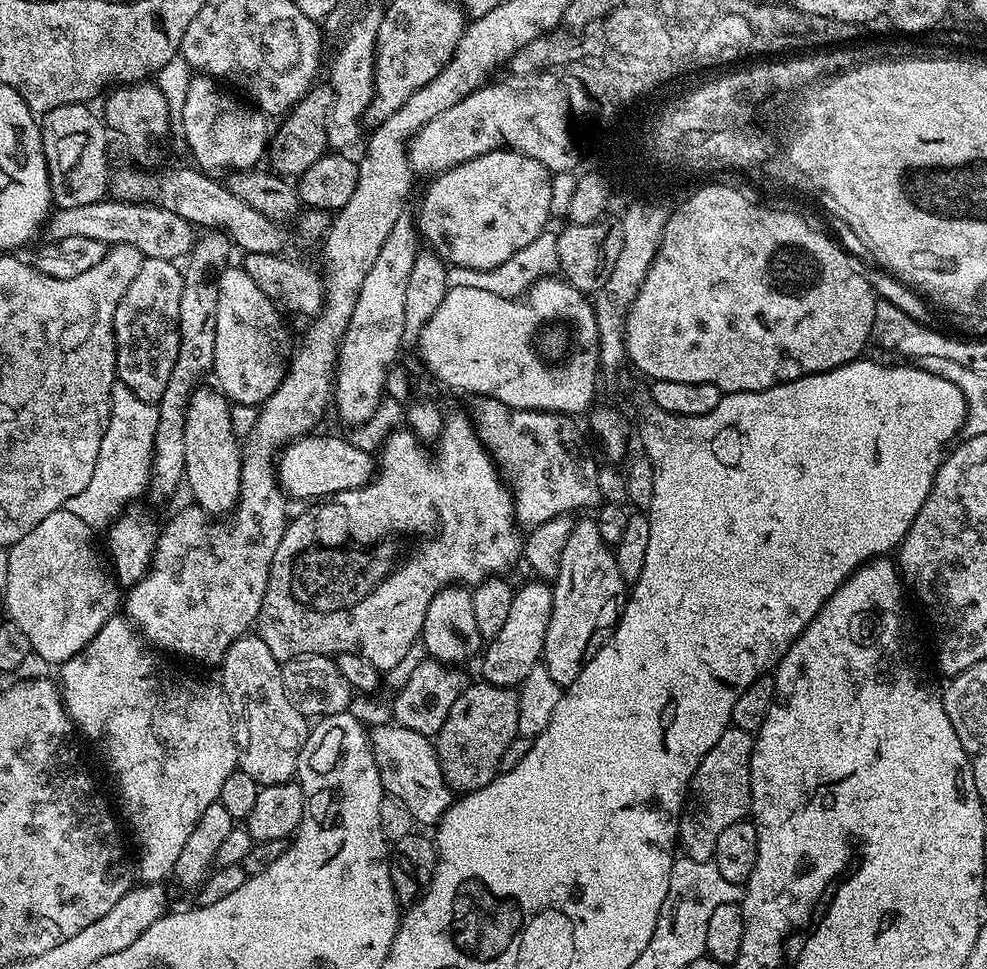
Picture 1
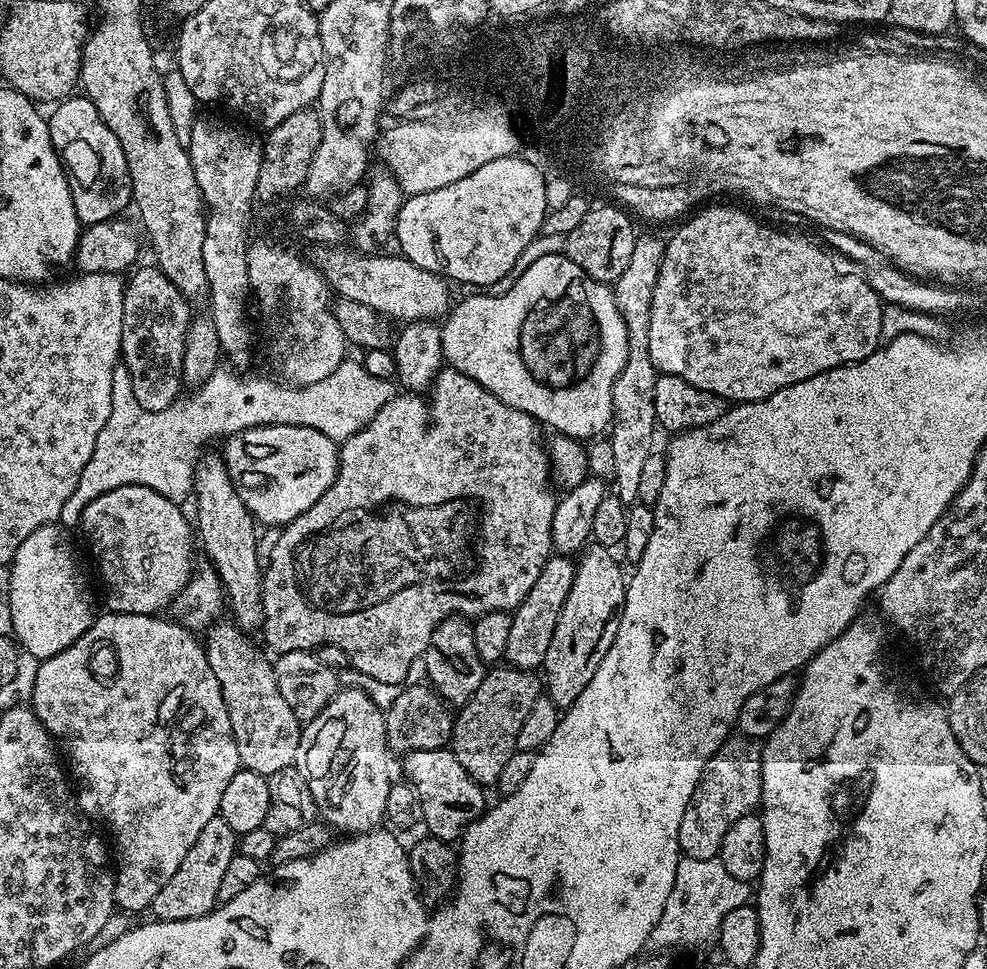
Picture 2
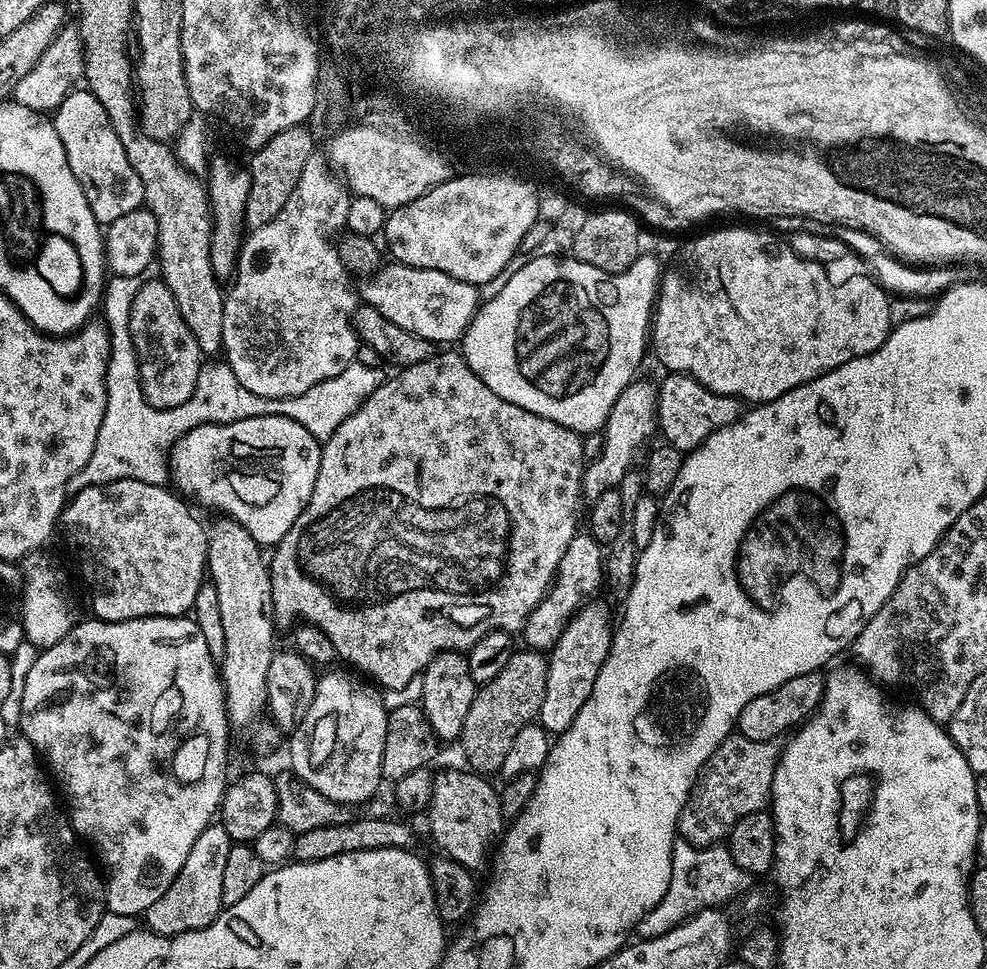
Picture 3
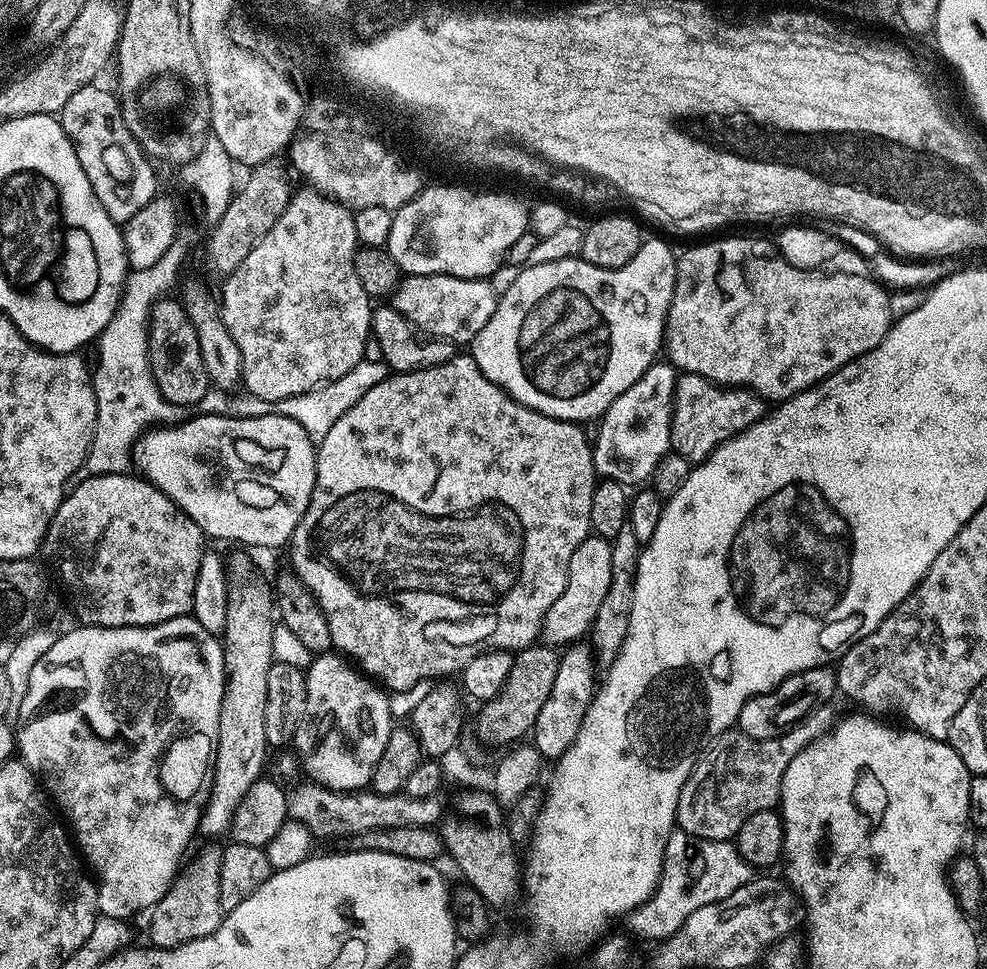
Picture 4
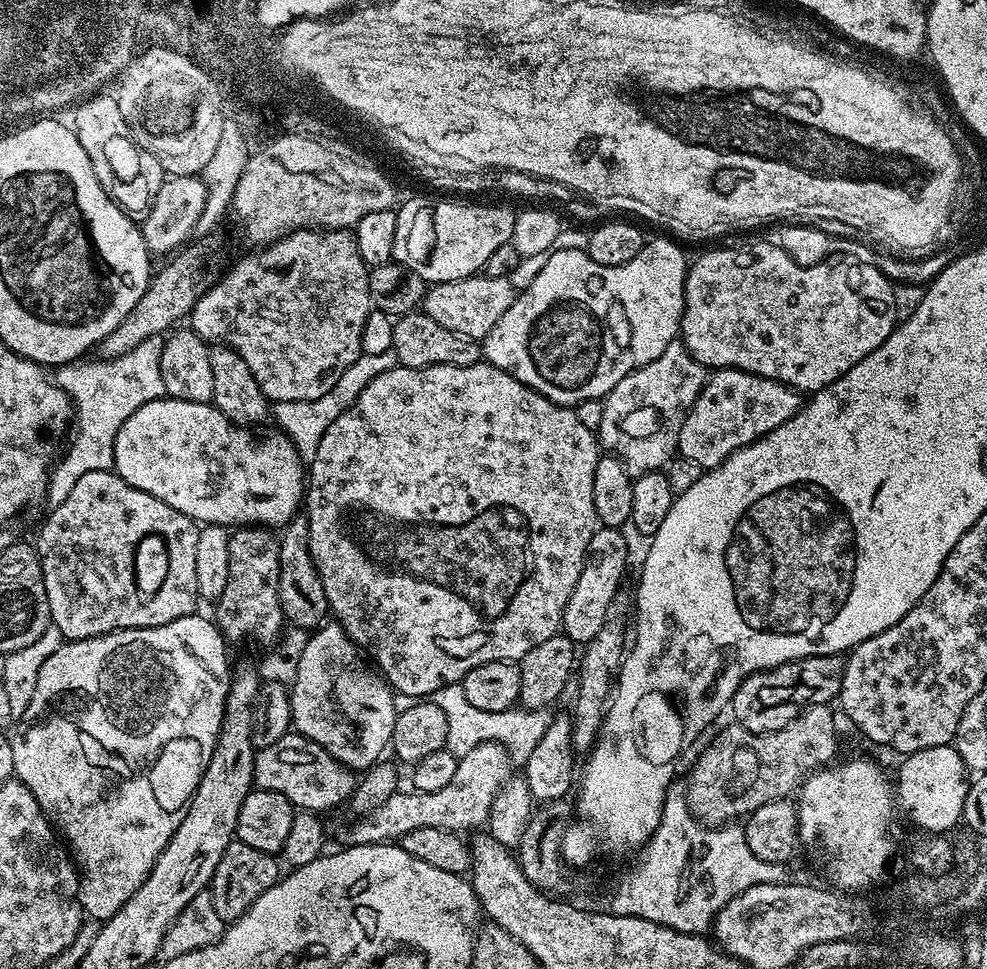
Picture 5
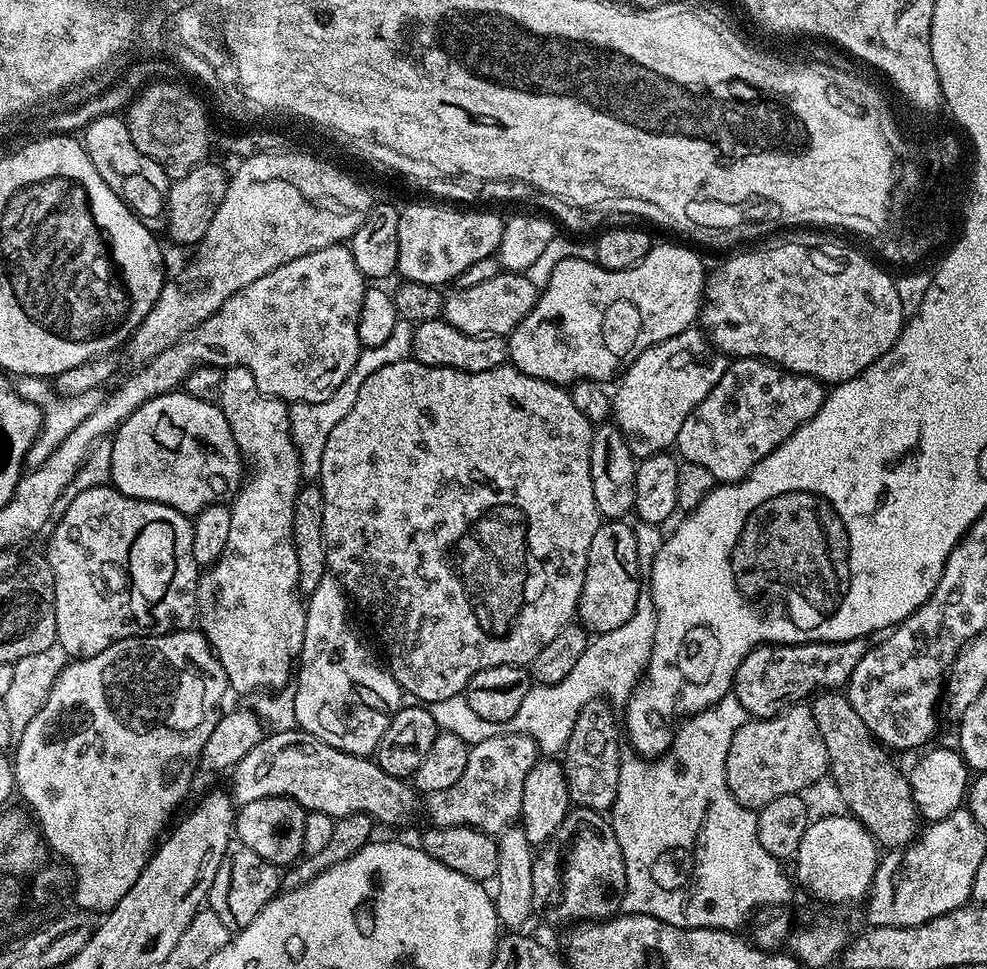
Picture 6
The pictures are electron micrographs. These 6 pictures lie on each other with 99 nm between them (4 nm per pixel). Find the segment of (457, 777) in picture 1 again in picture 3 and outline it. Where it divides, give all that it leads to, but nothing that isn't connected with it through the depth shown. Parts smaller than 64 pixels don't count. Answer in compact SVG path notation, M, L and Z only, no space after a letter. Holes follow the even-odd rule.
M513 651L510 662L506 662L502 669L502 674L498 674L498 678L477 691L474 702L466 713L458 747L468 758L469 767L479 775L492 776L499 773L518 730L533 723L540 715L542 698L546 698L548 658L543 652L523 651Z

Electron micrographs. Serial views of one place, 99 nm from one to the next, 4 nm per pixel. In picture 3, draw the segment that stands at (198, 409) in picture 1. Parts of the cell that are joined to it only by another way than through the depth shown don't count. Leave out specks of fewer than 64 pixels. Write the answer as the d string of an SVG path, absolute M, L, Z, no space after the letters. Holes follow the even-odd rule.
M216 518L213 522L212 528L207 529L208 533L208 567L206 569L207 579L218 590L218 614L222 614L222 638L224 639L224 655L219 657L218 660L218 675L224 686L224 708L228 711L228 723L233 729L244 728L260 711L264 712L268 698L267 698L267 674L269 673L269 667L271 658L274 655L274 647L272 643L276 640L278 635L278 629L276 621L272 619L274 614L274 602L272 601L272 574L270 571L269 561L266 556L263 556L261 545L257 544L256 539L250 534L250 530L246 530L244 526L239 524L238 521L231 518Z

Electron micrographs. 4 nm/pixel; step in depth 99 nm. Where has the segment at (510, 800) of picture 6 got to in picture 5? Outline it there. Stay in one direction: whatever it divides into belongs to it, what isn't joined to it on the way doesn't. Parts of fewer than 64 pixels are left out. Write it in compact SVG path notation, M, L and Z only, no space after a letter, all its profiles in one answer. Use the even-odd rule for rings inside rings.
M479 744L470 750L470 754L459 757L458 770L454 770L452 779L443 790L418 792L415 790L397 790L374 814L364 814L352 818L337 830L336 836L344 846L354 844L386 844L399 841L400 837L418 830L422 826L434 826L437 830L450 830L468 834L471 828L483 829L488 823L490 806L494 794L510 778L510 761L507 752L498 744Z

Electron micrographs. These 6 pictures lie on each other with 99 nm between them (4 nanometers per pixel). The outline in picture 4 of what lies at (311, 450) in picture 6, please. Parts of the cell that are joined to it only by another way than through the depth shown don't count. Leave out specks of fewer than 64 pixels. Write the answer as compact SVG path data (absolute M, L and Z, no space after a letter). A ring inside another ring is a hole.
M363 359L357 362L354 370L342 374L342 378L327 381L320 387L314 388L306 394L298 394L294 398L263 400L251 394L240 396L241 394L210 390L200 400L198 408L201 413L214 416L237 416L238 418L281 416L282 418L292 418L294 422L298 422L298 426L302 426L302 430L306 430L306 434L313 444L318 446L322 442L322 438L326 438L330 426L334 426L334 422L338 422L338 418L342 418L342 414L346 414L346 410L350 410L350 406L354 406L354 402L358 402L358 398L363 398L373 386L378 386L378 382L382 382L389 374L390 369L383 360L370 362Z

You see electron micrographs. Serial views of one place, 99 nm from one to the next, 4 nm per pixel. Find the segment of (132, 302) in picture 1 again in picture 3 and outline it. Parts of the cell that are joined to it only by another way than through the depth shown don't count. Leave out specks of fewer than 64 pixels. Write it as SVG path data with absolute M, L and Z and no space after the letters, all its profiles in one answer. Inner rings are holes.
M145 279L134 296L134 306L130 310L130 334L134 338L140 385L146 402L155 408L173 408L182 406L182 402L194 394L202 353L198 342L194 342L194 334L190 334L190 326L186 326L186 318L182 318L178 310L174 294L170 294L163 279L155 279Z

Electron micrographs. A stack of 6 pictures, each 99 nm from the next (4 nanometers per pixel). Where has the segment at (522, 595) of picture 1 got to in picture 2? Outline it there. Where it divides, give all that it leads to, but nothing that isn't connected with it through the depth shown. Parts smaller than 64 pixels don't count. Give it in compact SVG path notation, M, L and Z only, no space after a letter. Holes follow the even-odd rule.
M559 554L548 557L546 566L542 566L542 574L538 574L538 582L530 586L530 594L526 594L511 613L510 634L504 651L504 660L511 667L536 670L543 665L546 650L550 650L550 638L554 638L554 626L558 626L558 614L562 614L575 573L576 565L569 557Z

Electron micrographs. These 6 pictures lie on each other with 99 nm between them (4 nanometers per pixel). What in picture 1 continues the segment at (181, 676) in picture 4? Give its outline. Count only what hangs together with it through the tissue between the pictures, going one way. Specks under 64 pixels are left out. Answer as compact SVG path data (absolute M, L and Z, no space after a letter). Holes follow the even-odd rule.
M117 614L113 616L111 620L106 622L106 626L102 626L102 630L98 630L98 634L94 634L94 638L84 647L83 652L74 654L69 660L65 660L63 664L59 665L58 668L58 672L60 672L58 687L62 693L64 709L66 709L68 712L69 718L72 720L73 725L79 729L79 731L81 728L81 730L84 731L90 739L97 740L97 742L105 748L108 754L108 760L110 763L112 763L112 772L114 775L116 775L117 786L120 787L120 800L122 803L124 803L124 812L126 815L128 815L128 824L130 827L132 827L132 832L134 835L136 835L136 840L138 843L140 843L141 850L144 851L144 853L142 853L140 856L140 868L138 864L138 876L139 879L141 876L141 881L143 881L144 884L158 884L167 881L167 876L169 875L171 877L173 873L175 873L176 863L178 862L178 854L182 854L182 846L186 846L186 841L190 839L190 834L194 830L194 826L198 822L198 818L202 818L203 812L206 811L206 806L210 806L212 803L214 803L214 789L217 787L218 782L227 778L231 772L237 771L238 768L236 759L236 735L232 729L232 711L228 709L228 700L224 697L223 691L216 689L215 692L214 689L207 688L207 686L204 684L184 684L181 686L181 688L179 688L179 686L176 685L174 681L163 680L163 678L160 677L160 668L158 665L156 665L156 660L154 657L152 657L152 655L154 655L153 649L149 647L149 645L145 643L145 641L141 639L139 635L137 635L132 625L128 623L127 619L125 619L123 615Z

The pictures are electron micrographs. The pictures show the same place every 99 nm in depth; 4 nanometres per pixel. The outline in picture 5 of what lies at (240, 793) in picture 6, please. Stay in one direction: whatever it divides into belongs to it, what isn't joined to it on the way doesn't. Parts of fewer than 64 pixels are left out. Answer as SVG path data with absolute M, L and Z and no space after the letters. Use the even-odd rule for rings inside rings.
M289 730L273 745L263 746L256 753L255 787L282 794L300 810L320 814L326 808L338 807L343 800L351 801L357 783L358 776L353 769L339 764L324 748L295 730Z

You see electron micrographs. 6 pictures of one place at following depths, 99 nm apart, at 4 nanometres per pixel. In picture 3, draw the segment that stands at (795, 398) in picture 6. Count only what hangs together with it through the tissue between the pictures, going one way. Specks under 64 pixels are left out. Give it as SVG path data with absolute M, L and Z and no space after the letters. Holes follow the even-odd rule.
M668 372L665 377L656 390L656 426L663 443L687 454L706 442L710 434L722 430L722 426L740 419L742 404L737 397L718 394L684 372Z

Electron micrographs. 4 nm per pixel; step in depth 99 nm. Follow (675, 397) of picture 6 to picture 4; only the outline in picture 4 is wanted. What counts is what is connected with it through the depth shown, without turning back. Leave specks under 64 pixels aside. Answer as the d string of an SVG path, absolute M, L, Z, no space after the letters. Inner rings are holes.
M657 362L647 368L609 408L599 421L598 438L592 444L592 461L605 480L616 480L623 486L640 484L651 477L654 466L670 451L672 399L676 393L677 369L668 362Z

